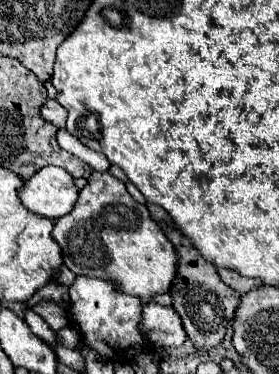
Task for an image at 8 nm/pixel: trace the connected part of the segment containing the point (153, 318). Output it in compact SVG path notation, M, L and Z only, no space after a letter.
M154 301L144 305L142 333L154 349L174 349L186 341L178 313L172 307L164 307Z

